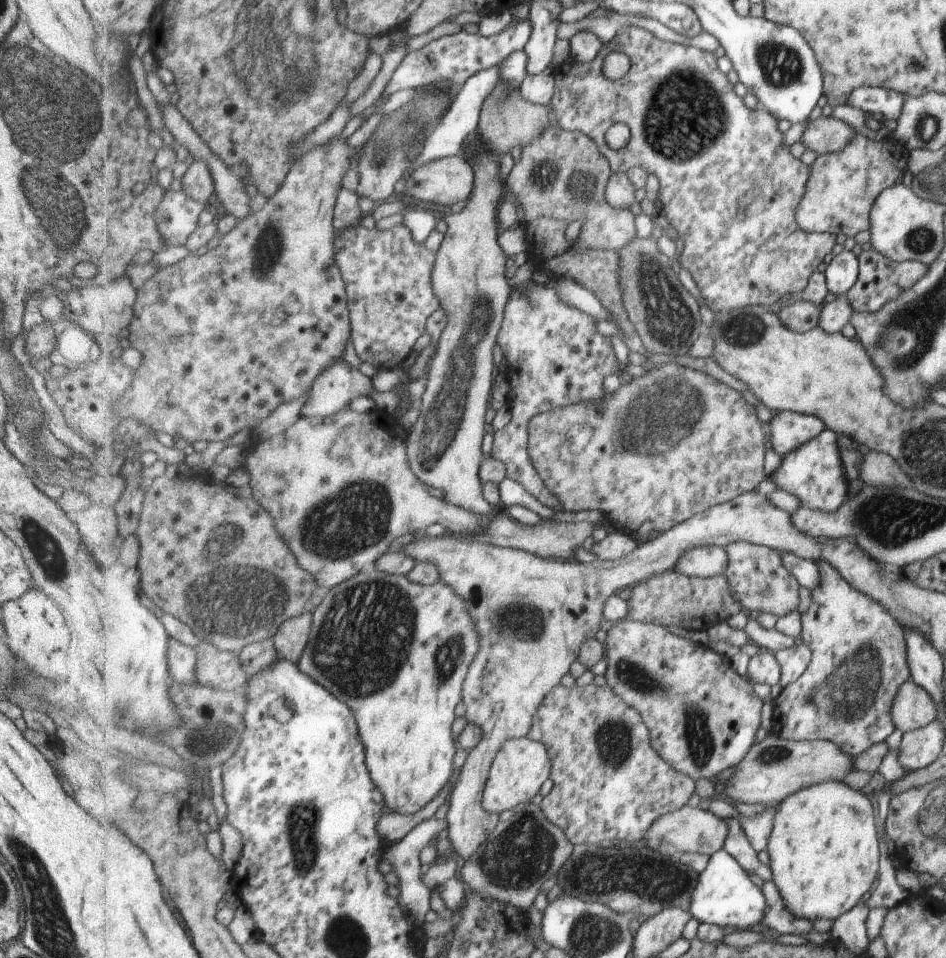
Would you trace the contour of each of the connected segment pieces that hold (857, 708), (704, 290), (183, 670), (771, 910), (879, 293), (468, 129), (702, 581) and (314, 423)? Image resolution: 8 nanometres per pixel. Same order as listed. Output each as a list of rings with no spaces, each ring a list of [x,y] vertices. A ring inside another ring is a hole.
[[[815,561],[815,566],[818,570],[818,585],[815,586],[814,589],[810,590],[810,602],[807,606],[805,612],[800,614],[800,624],[801,624],[801,634],[798,639],[798,642],[804,643],[805,646],[809,648],[811,652],[811,658],[805,671],[795,680],[791,682],[788,686],[782,688],[781,692],[779,692],[779,696],[774,700],[777,700],[777,704],[772,704],[772,706],[777,706],[775,710],[779,710],[781,706],[783,706],[783,702],[781,700],[787,700],[787,696],[789,694],[797,694],[797,696],[809,696],[811,692],[813,692],[813,688],[815,686],[819,686],[821,682],[831,682],[831,690],[829,690],[829,696],[831,696],[831,716],[827,716],[827,722],[831,724],[831,728],[829,728],[829,734],[831,734],[831,738],[829,741],[832,744],[835,744],[843,754],[847,754],[850,757],[858,757],[865,750],[868,750],[871,747],[871,744],[879,745],[891,732],[893,732],[893,726],[896,726],[895,723],[892,722],[892,706],[893,702],[895,702],[895,698],[901,686],[911,678],[911,670],[908,663],[908,650],[906,648],[906,635],[904,634],[903,628],[899,625],[899,623],[884,609],[881,603],[878,603],[876,600],[870,599],[868,595],[866,595],[862,591],[858,591],[854,588],[840,573],[839,571],[832,567],[828,562],[825,561]]]
[[[630,26],[622,28],[607,43],[604,43],[601,52],[595,60],[591,62],[569,61],[555,71],[556,85],[554,88],[554,96],[552,98],[551,111],[552,117],[566,131],[582,132],[589,135],[600,146],[601,152],[609,159],[612,166],[612,172],[619,171],[627,173],[633,167],[644,168],[648,174],[655,174],[661,180],[661,190],[659,190],[658,204],[663,204],[665,216],[671,222],[675,234],[679,237],[679,251],[675,258],[675,263],[686,269],[692,276],[696,286],[699,288],[700,294],[705,300],[705,304],[715,313],[719,311],[729,312],[735,309],[745,308],[748,306],[759,306],[769,304],[779,300],[777,296],[773,298],[765,298],[767,292],[791,292],[791,294],[799,294],[804,290],[809,276],[813,270],[819,266],[819,262],[823,260],[823,256],[833,248],[835,244],[835,234],[833,233],[816,233],[801,230],[795,221],[796,206],[800,204],[801,197],[804,196],[804,190],[807,187],[807,165],[801,164],[797,158],[793,158],[787,150],[784,143],[783,133],[777,130],[775,122],[771,116],[767,116],[767,112],[762,107],[750,110],[743,104],[741,97],[735,94],[731,80],[727,78],[725,73],[719,70],[717,66],[717,56],[714,52],[705,51],[697,46],[683,46],[683,44],[675,44],[675,42],[667,42],[660,40],[649,30],[639,28],[639,26]],[[623,51],[632,60],[632,67],[629,74],[619,80],[611,80],[603,74],[603,63],[605,56],[609,52]],[[623,122],[631,127],[631,138],[626,142],[614,143],[609,141],[607,130],[617,124]]]
[[[170,638],[169,640],[169,673],[176,681],[193,686],[198,684],[195,678],[197,654],[194,647]]]
[[[773,881],[764,882],[763,891],[765,894],[765,909],[764,928],[775,930],[780,934],[808,934],[812,926],[808,920],[795,918],[787,912],[787,908],[783,906],[783,900],[777,892]]]
[[[868,249],[857,252],[856,258],[860,266],[855,284],[844,295],[855,313],[863,311],[875,312],[880,309],[887,300],[899,295],[902,290],[911,288],[916,280],[928,272],[928,266],[917,261],[892,261],[879,254],[876,250]]]
[[[499,65],[478,72],[461,86],[457,94],[452,98],[451,104],[447,107],[445,118],[442,118],[433,132],[425,138],[423,152],[417,152],[419,158],[417,158],[417,162],[415,162],[416,165],[420,166],[421,164],[429,163],[437,159],[461,154],[461,148],[463,148],[465,140],[467,140],[471,134],[478,132],[479,114],[481,114],[483,110],[485,100],[493,94],[498,81]]]
[[[666,570],[631,587],[629,620],[658,623],[662,626],[678,626],[692,631],[706,631],[726,621],[738,612],[745,612],[743,604],[735,597],[725,574],[715,577],[690,577],[675,570]]]
[[[343,410],[337,412],[333,416],[320,416],[319,418],[303,418],[300,417],[293,425],[286,429],[282,434],[278,434],[263,442],[259,442],[246,458],[245,468],[250,475],[250,488],[252,489],[252,497],[263,506],[269,514],[276,520],[277,530],[287,540],[292,552],[296,555],[297,561],[307,570],[309,574],[317,580],[320,592],[329,591],[336,585],[342,584],[351,578],[360,574],[364,569],[373,567],[377,560],[390,551],[391,544],[407,534],[424,532],[426,528],[430,528],[437,524],[443,526],[452,533],[462,533],[463,535],[481,534],[491,526],[491,520],[496,515],[495,512],[480,513],[465,510],[459,506],[454,506],[452,503],[437,494],[435,491],[421,482],[414,474],[412,465],[409,464],[408,458],[408,442],[407,431],[399,426],[399,422],[393,415],[387,415],[383,412],[367,412],[360,414],[355,410]]]

